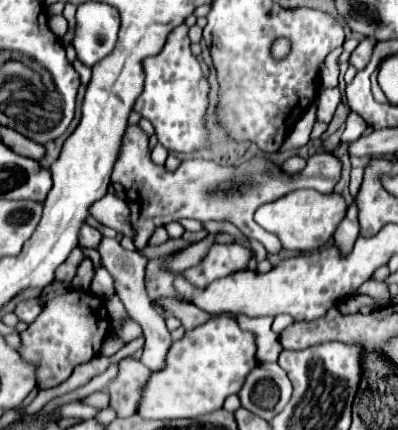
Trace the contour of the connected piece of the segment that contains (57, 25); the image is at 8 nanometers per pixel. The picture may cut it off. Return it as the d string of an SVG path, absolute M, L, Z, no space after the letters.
M52 16L50 18L50 30L58 36L58 38L64 38L64 34L68 32L68 20L64 16Z

